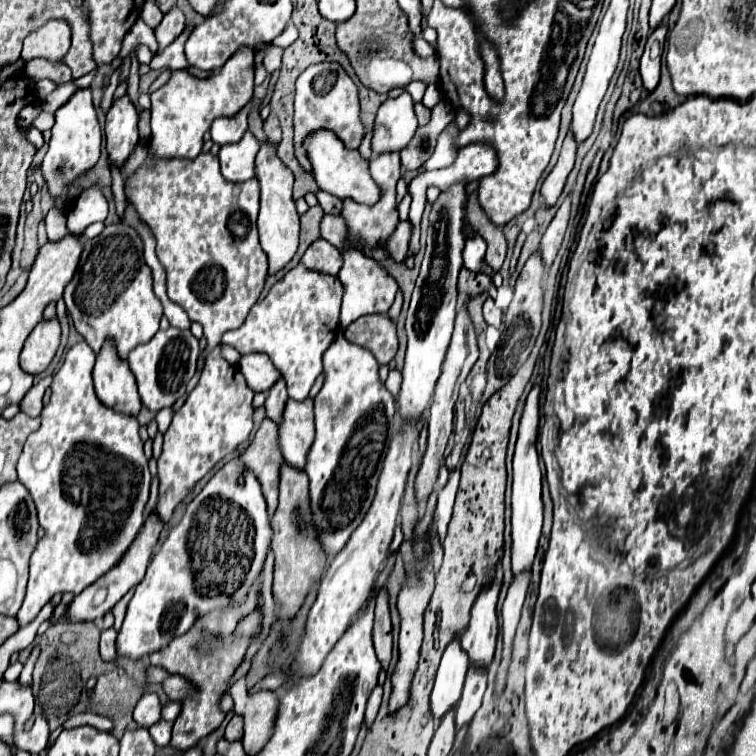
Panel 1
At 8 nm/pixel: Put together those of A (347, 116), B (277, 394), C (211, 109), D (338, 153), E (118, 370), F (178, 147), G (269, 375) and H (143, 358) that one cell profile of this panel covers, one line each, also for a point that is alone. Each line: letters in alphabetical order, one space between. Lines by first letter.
A
B
C F
D
E
G
H

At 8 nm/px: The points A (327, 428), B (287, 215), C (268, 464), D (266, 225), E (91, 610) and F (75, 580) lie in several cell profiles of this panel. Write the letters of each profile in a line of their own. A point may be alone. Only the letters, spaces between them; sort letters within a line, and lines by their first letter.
A
B D
C
E
F

